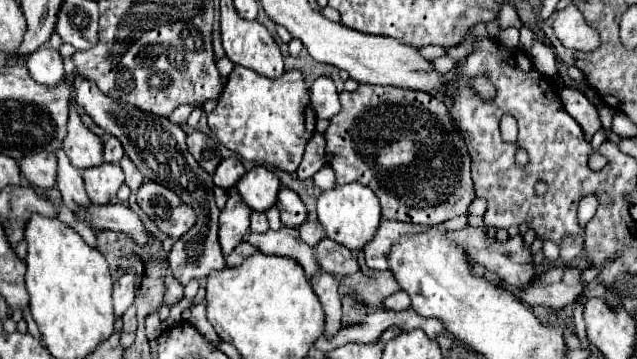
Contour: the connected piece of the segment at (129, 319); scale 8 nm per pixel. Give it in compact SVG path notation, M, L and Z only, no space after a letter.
M130 305L126 309L126 313L122 315L122 319L124 319L124 331L126 333L134 333L136 331L136 309L134 309L134 305Z

